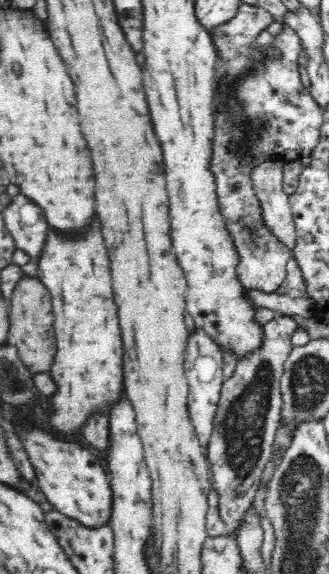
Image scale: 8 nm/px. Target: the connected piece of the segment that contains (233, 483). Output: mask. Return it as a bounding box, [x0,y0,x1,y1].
[206,314,301,533]

